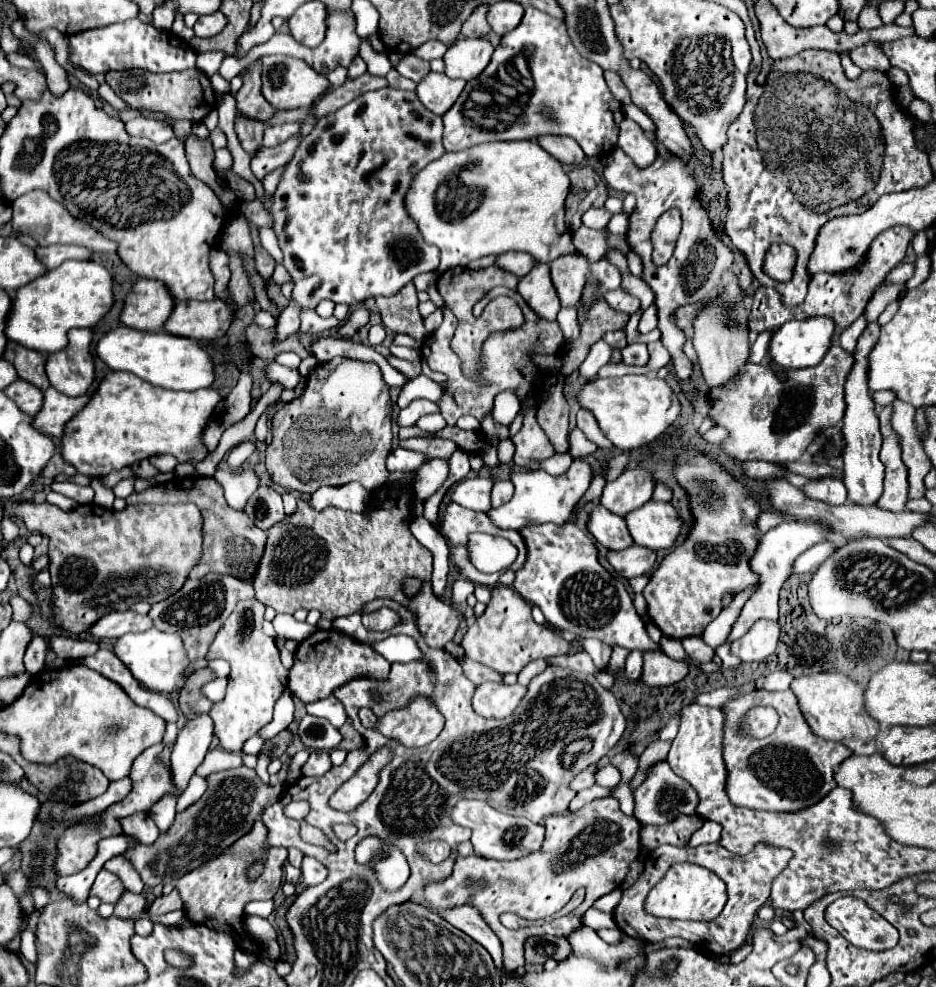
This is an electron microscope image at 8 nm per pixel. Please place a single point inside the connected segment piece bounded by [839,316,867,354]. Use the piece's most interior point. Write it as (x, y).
(847, 340)

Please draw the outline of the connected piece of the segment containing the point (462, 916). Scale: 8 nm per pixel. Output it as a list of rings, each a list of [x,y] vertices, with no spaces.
[[[459,906],[451,910],[439,910],[439,914],[449,920],[455,928],[463,930],[469,934],[475,942],[479,942],[495,960],[497,970],[503,970],[503,960],[501,960],[501,942],[499,938],[487,928],[487,924],[481,920],[479,912],[475,912],[473,906]]]

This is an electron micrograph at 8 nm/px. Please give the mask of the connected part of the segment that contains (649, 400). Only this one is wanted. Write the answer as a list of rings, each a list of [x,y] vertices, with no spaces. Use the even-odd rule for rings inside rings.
[[[623,376],[611,380],[597,378],[593,382],[585,380],[577,392],[577,402],[583,410],[597,418],[603,434],[621,450],[639,448],[653,442],[675,422],[681,412],[673,390],[657,376]]]

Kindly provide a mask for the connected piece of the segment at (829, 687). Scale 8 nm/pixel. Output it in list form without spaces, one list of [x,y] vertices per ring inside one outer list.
[[[819,672],[811,676],[799,676],[791,682],[791,690],[799,700],[799,708],[813,734],[825,740],[841,742],[843,746],[851,748],[853,754],[871,756],[871,754],[881,754],[879,744],[875,744],[875,736],[883,729],[879,722],[875,722],[865,712],[865,688],[867,684],[857,684],[841,672]]]

